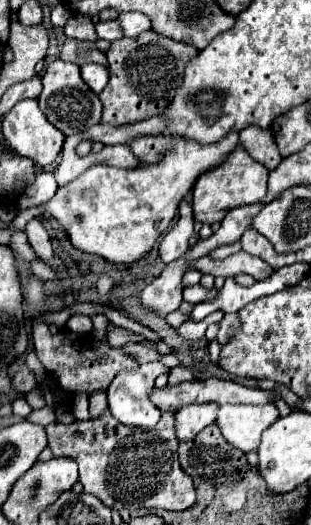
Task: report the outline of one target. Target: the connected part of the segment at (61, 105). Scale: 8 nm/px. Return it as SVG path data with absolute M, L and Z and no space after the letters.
M54 59L46 65L44 75L42 75L42 93L38 97L40 109L48 117L48 121L60 129L64 135L74 135L74 133L84 133L92 125L100 123L102 117L102 103L94 91L82 81L80 77L80 67L74 63L66 63L62 59Z

